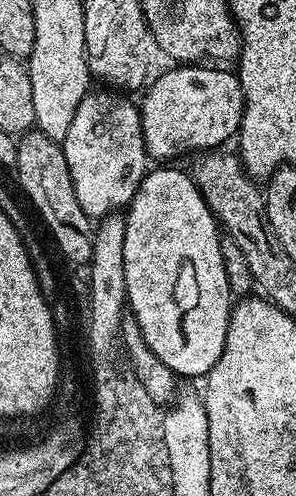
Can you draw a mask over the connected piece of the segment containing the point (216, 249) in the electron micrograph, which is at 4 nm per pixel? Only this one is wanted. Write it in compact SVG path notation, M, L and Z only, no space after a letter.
M158 165L155 166L158 167L155 171L154 168L147 170L146 176L140 181L130 206L125 212L124 277L126 278L126 301L128 310L135 315L135 321L139 323L140 329L143 330L145 341L151 347L152 352L156 353L156 357L165 365L168 365L168 369L178 377L183 377L183 375L205 377L212 369L212 365L216 365L216 361L224 349L224 337L228 333L232 296L228 285L228 277L224 273L224 257L220 257L220 224L211 213L210 207L206 203L206 198L199 193L193 178L187 172L185 175L184 172L177 171L176 168L170 166L174 165Z

